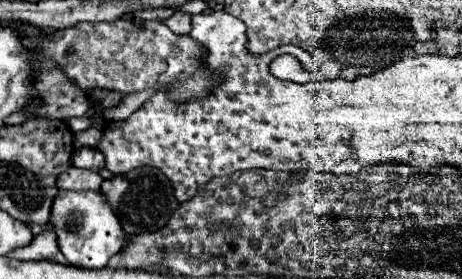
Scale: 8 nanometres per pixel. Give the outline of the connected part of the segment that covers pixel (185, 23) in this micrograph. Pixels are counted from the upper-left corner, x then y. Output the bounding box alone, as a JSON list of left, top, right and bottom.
[168,10,191,35]

